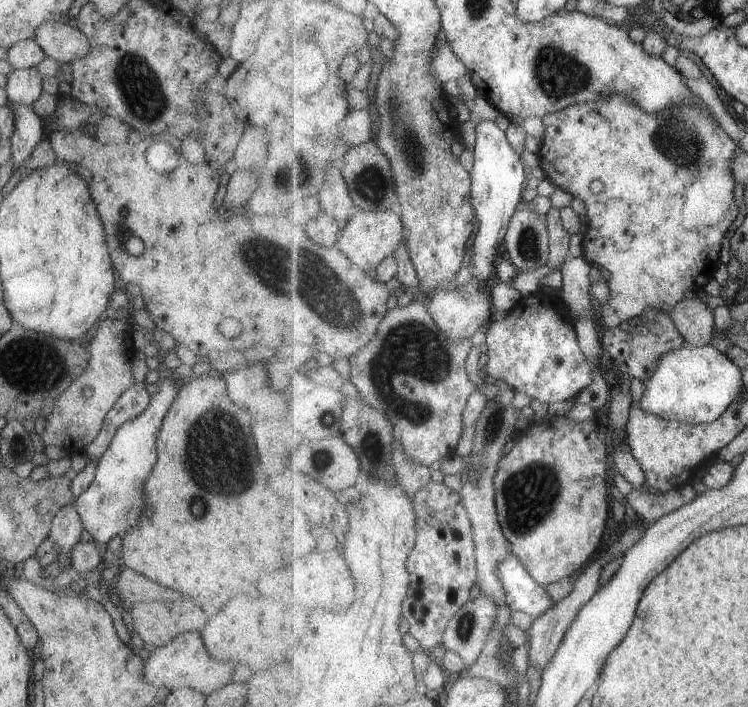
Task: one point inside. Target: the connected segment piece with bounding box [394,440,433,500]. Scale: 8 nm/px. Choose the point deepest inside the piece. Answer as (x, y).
(414, 476)

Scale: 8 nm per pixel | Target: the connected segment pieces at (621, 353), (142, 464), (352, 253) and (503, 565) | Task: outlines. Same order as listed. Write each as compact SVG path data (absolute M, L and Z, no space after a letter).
M650 308L644 315L623 322L619 327L609 329L602 338L603 349L611 354L621 376L642 379L647 382L660 368L662 357L681 349L687 338L681 333L677 322L665 310Z
M163 371L159 389L151 396L148 408L134 420L117 428L106 452L99 458L95 478L89 488L76 498L75 507L84 528L97 544L106 544L136 526L145 512L145 482L158 462L157 440L164 417L179 391L179 382L170 372Z
M360 209L343 230L337 246L362 269L374 273L390 255L394 255L408 238L408 230L401 214L393 211L369 211Z
M512 549L498 565L498 576L507 590L507 604L513 610L541 617L557 603L548 587L536 580L527 564Z

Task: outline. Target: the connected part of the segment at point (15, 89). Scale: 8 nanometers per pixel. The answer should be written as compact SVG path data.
M38 67L14 70L7 76L5 89L10 102L34 104L43 91L43 78Z

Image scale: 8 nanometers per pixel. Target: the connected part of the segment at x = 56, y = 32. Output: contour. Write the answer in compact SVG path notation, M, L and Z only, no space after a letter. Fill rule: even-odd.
M49 21L41 24L35 32L35 39L47 56L59 63L70 64L91 51L86 35L69 23Z

